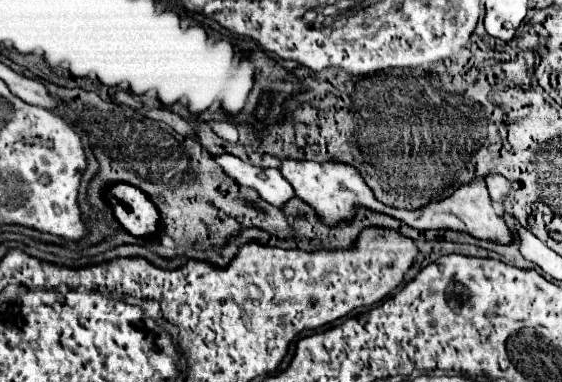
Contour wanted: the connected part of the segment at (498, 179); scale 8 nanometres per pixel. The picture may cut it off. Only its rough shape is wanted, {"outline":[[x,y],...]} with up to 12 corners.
{"outline":[[500,174],[486,176],[490,198],[502,204],[504,196],[514,190]]}

